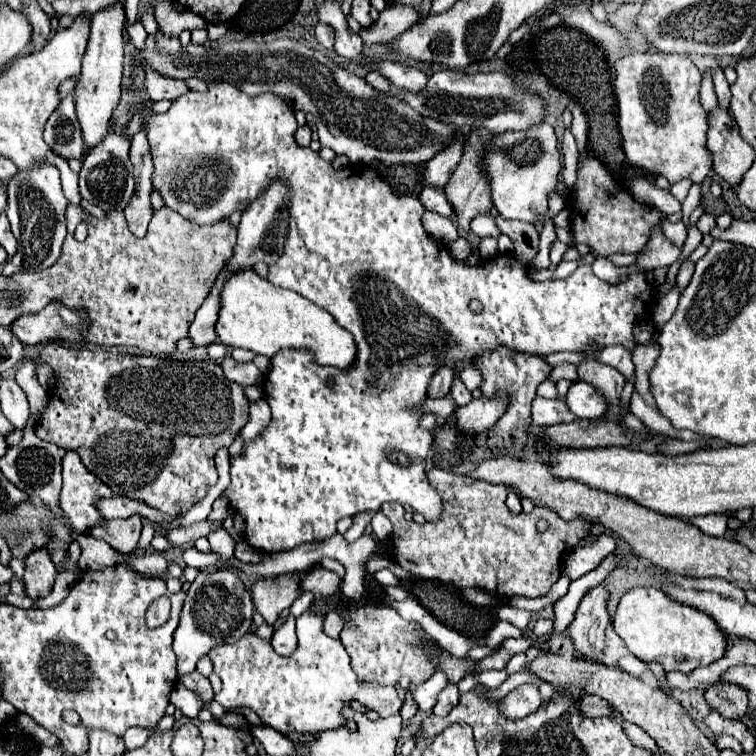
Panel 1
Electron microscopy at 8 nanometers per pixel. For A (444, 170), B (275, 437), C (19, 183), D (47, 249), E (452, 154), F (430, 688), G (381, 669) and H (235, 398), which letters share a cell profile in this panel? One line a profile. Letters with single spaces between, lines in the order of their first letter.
A E
B
C D
F
G
H

